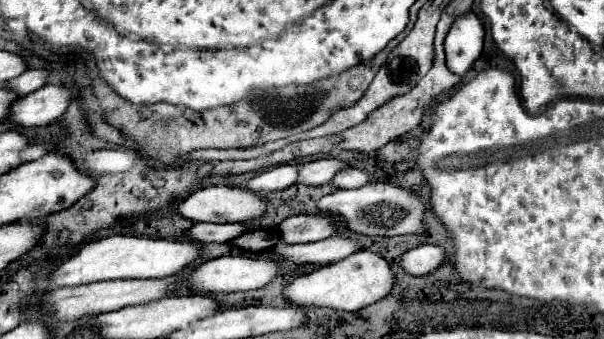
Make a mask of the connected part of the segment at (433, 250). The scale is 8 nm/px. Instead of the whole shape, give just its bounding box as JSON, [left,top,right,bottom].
[401,245,445,275]

